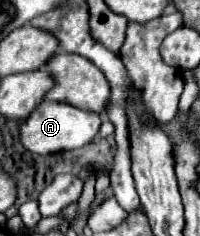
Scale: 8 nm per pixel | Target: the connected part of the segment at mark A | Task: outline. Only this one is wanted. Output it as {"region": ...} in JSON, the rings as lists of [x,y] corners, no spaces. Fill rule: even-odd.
{"region":[[[40,102],[32,114],[20,124],[20,142],[26,150],[34,154],[52,154],[62,150],[76,150],[94,140],[100,130],[100,116],[94,112],[86,112],[62,102]]]}

